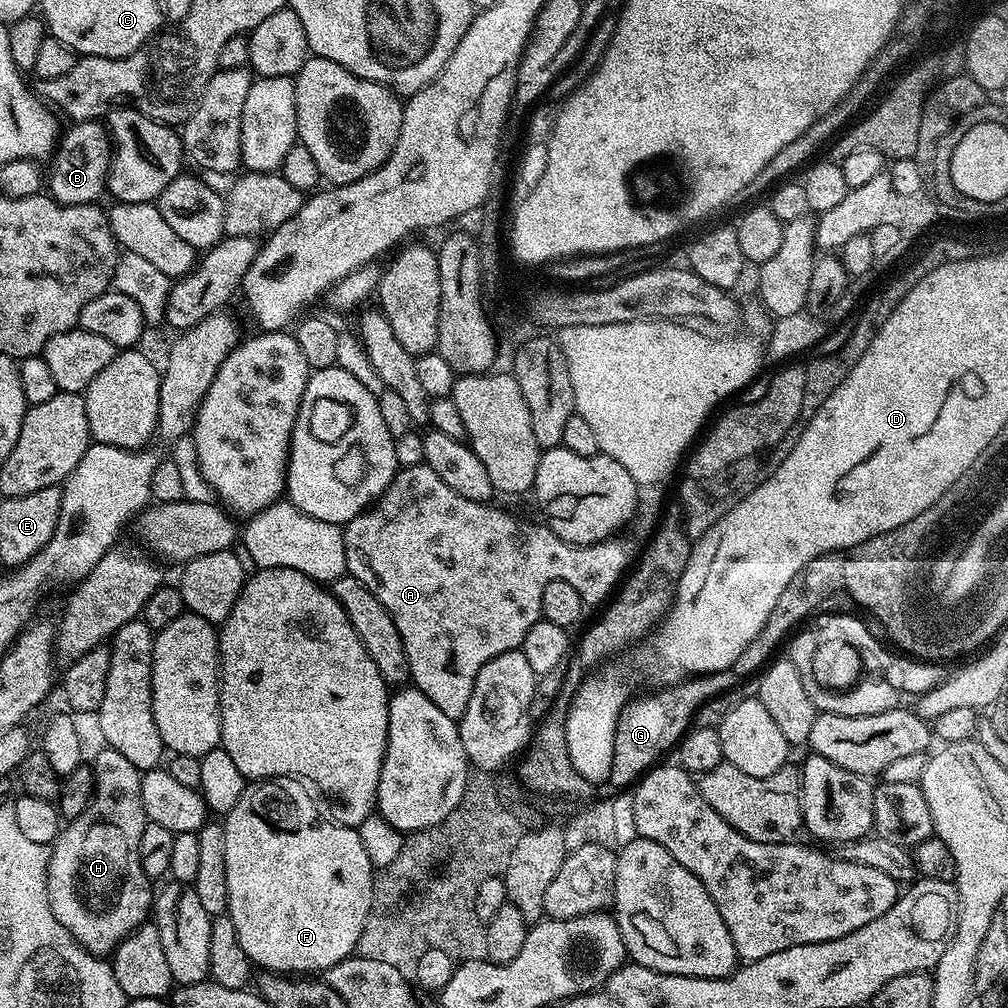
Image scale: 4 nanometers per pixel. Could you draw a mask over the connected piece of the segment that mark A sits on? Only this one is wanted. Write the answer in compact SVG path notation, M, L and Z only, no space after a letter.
M415 464L409 468L400 468L376 503L359 512L350 523L343 525L347 575L358 578L358 582L362 582L362 586L366 586L366 590L370 590L370 594L374 594L374 598L378 598L378 602L386 606L402 640L411 683L422 694L426 694L426 698L430 698L430 702L434 702L434 706L438 706L438 710L442 710L446 718L457 722L466 712L470 694L474 690L474 682L478 678L478 670L482 670L482 666L486 666L486 662L490 662L490 658L494 658L499 652L517 651L520 643L526 638L526 630L530 630L530 626L534 626L534 622L541 619L540 603L542 590L546 590L546 582L570 582L570 586L578 590L585 605L603 605L613 595L614 589L621 583L622 577L629 571L634 560L631 546L620 540L621 538L599 540L596 544L567 544L562 538L558 538L558 534L548 529L547 523L527 524L526 521L519 520L518 517L511 516L494 505L492 502L470 502L470 498L462 498L462 494L450 490L450 486L446 486L446 482L442 482L442 478L438 478L438 474L434 474L434 470L430 470L428 464Z

